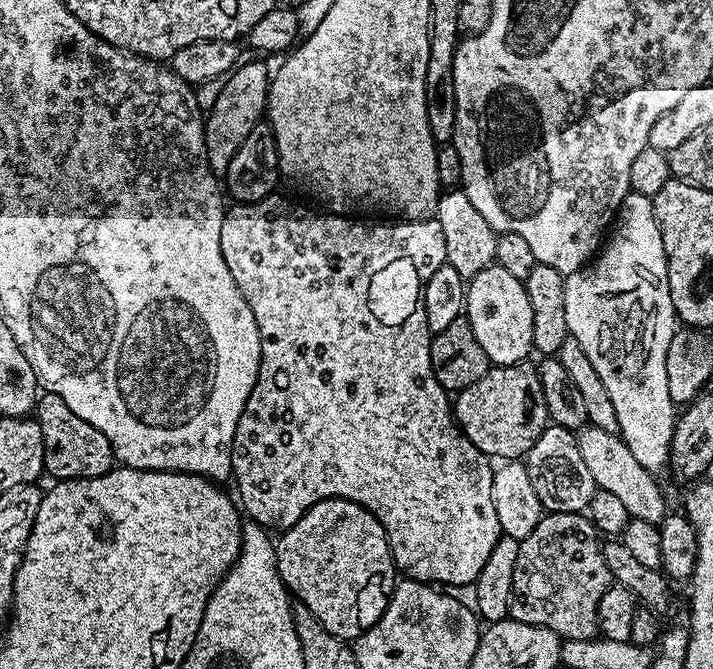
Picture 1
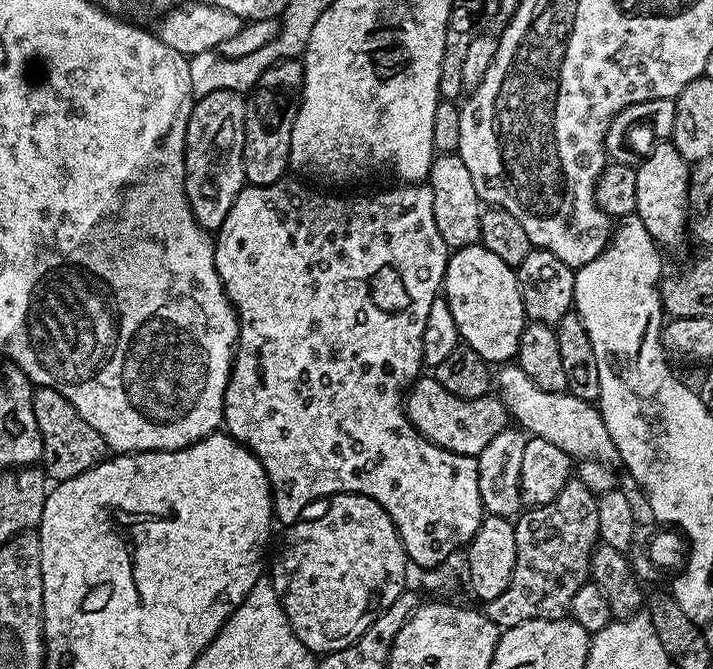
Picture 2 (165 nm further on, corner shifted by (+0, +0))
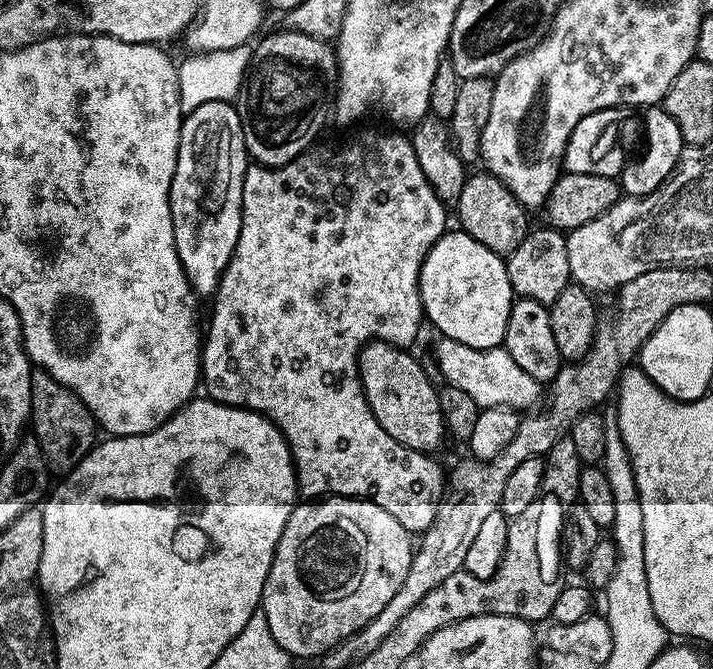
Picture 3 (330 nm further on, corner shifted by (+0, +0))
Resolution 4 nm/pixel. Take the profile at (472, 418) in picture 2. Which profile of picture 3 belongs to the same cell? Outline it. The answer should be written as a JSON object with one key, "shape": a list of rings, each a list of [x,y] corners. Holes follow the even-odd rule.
{"shape":[[[369,340],[360,349],[362,390],[374,418],[378,418],[378,426],[382,426],[382,430],[386,430],[394,442],[416,452],[432,454],[446,440],[440,394],[433,380],[427,376],[425,365],[416,361],[408,352],[411,351],[387,344],[384,340]]]}

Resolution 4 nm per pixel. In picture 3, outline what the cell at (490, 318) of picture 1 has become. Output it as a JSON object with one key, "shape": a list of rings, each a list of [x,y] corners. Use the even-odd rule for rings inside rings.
{"shape":[[[463,230],[445,231],[444,235],[434,242],[426,254],[420,271],[420,301],[424,304],[424,315],[427,323],[437,328],[441,337],[456,339],[466,346],[476,348],[498,348],[504,343],[506,322],[514,303],[514,293],[508,277],[508,266],[505,257],[494,254],[482,246],[470,234]]]}

